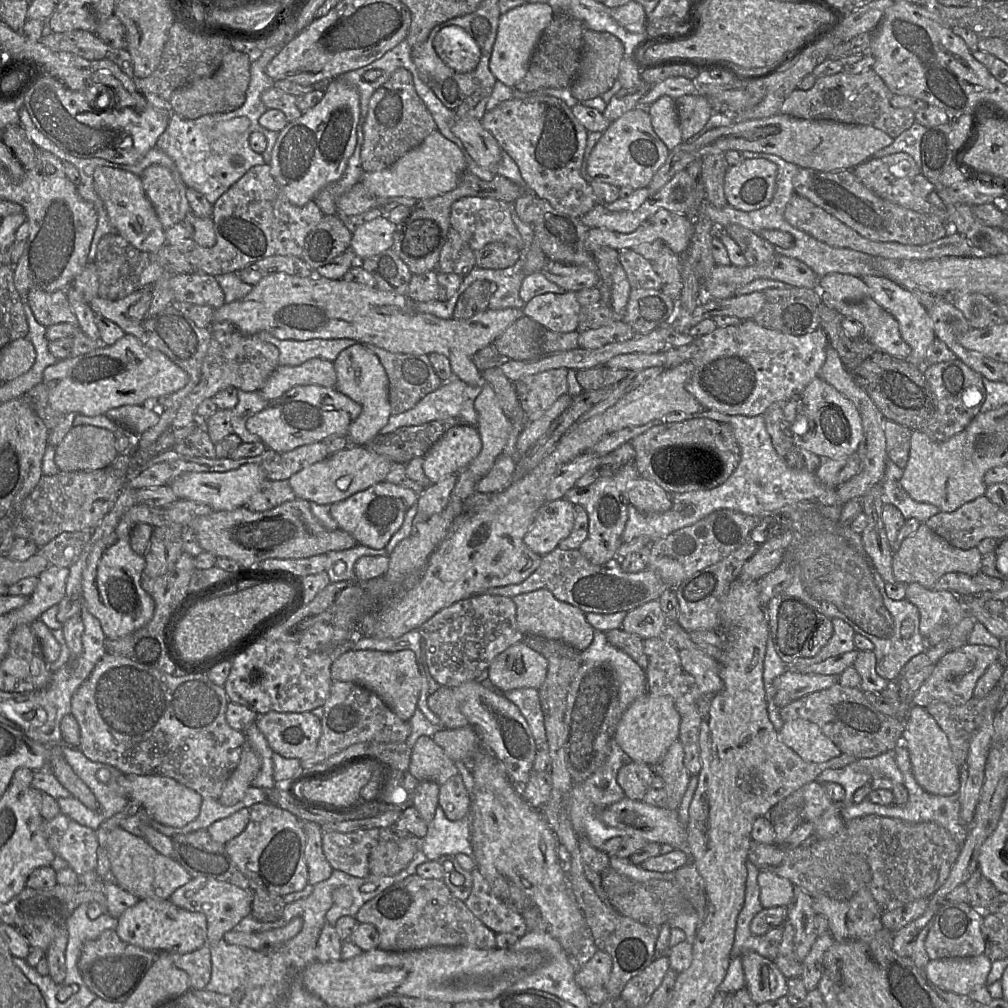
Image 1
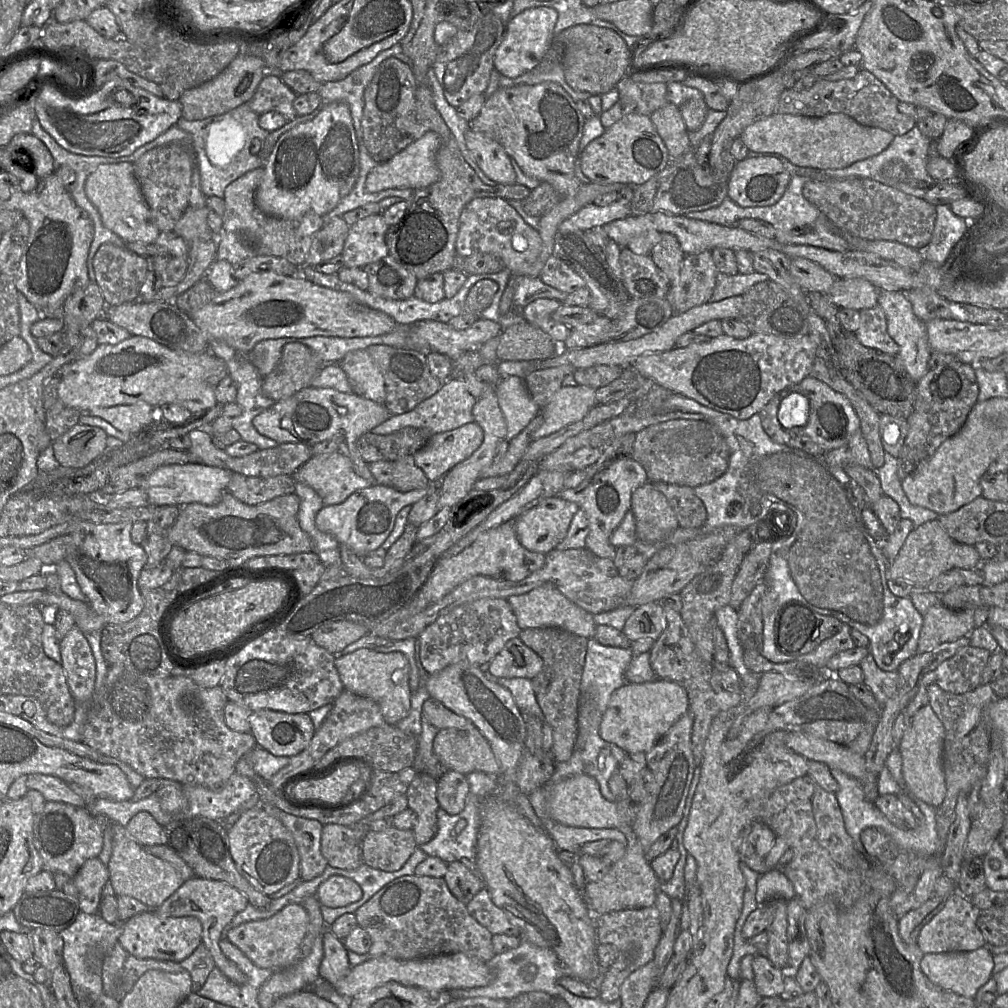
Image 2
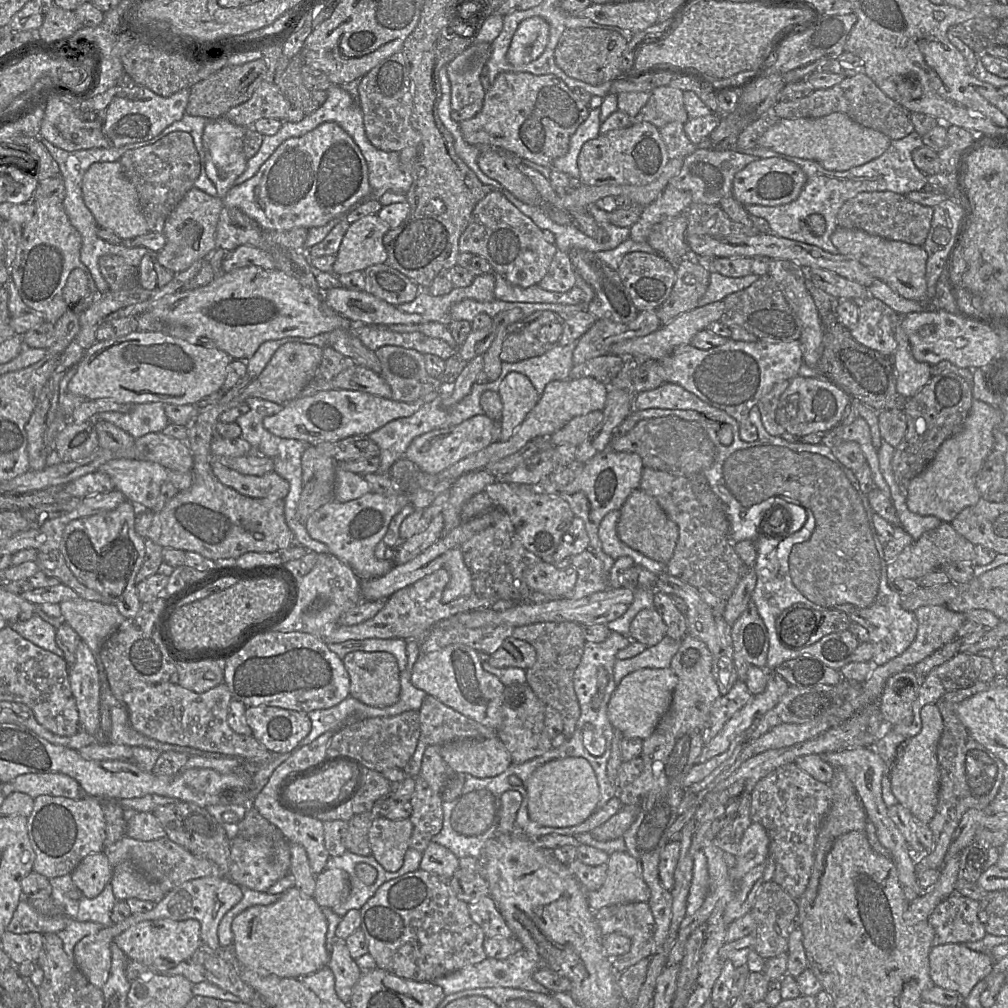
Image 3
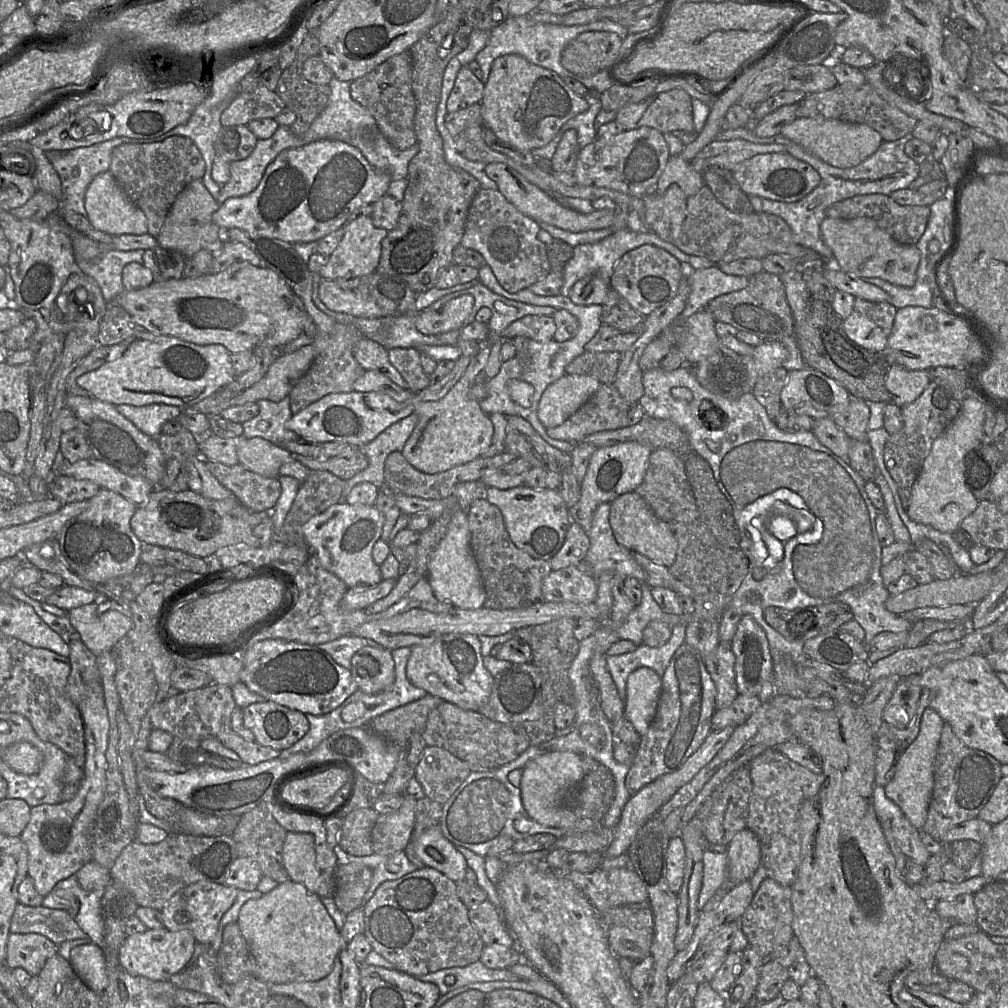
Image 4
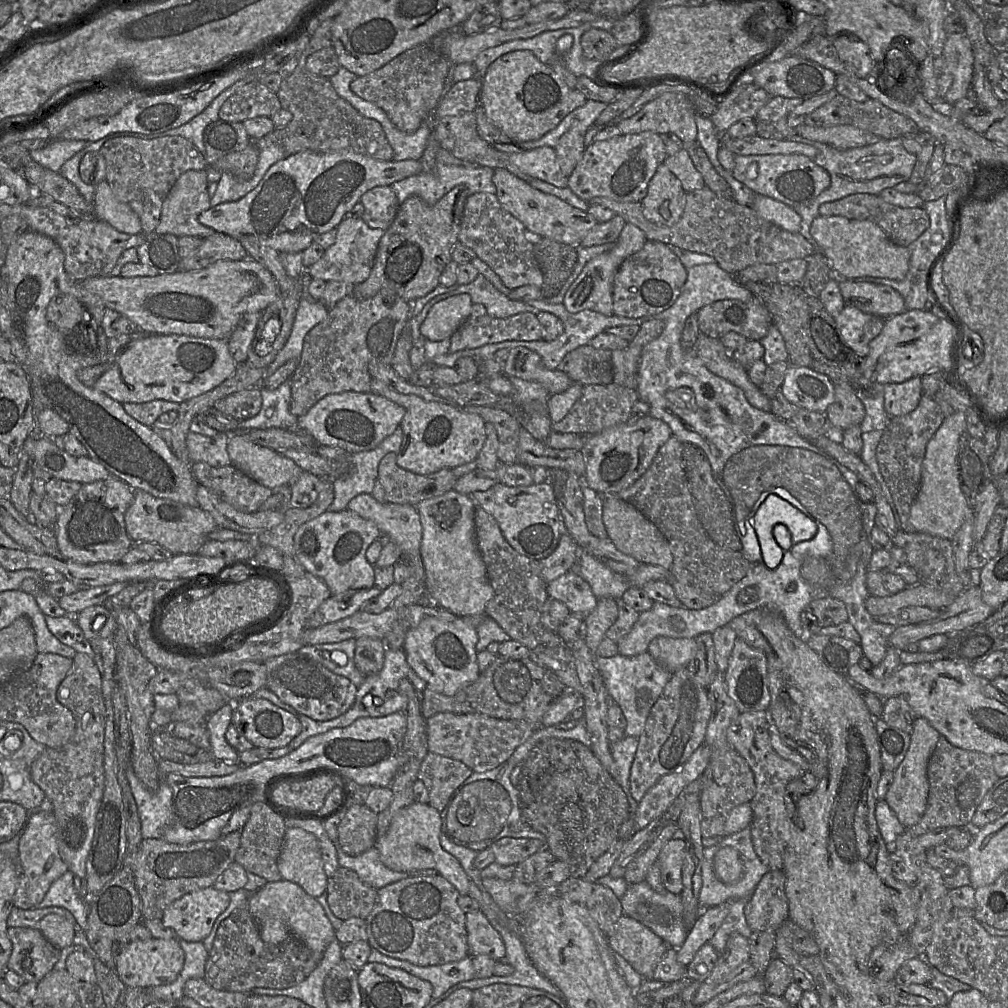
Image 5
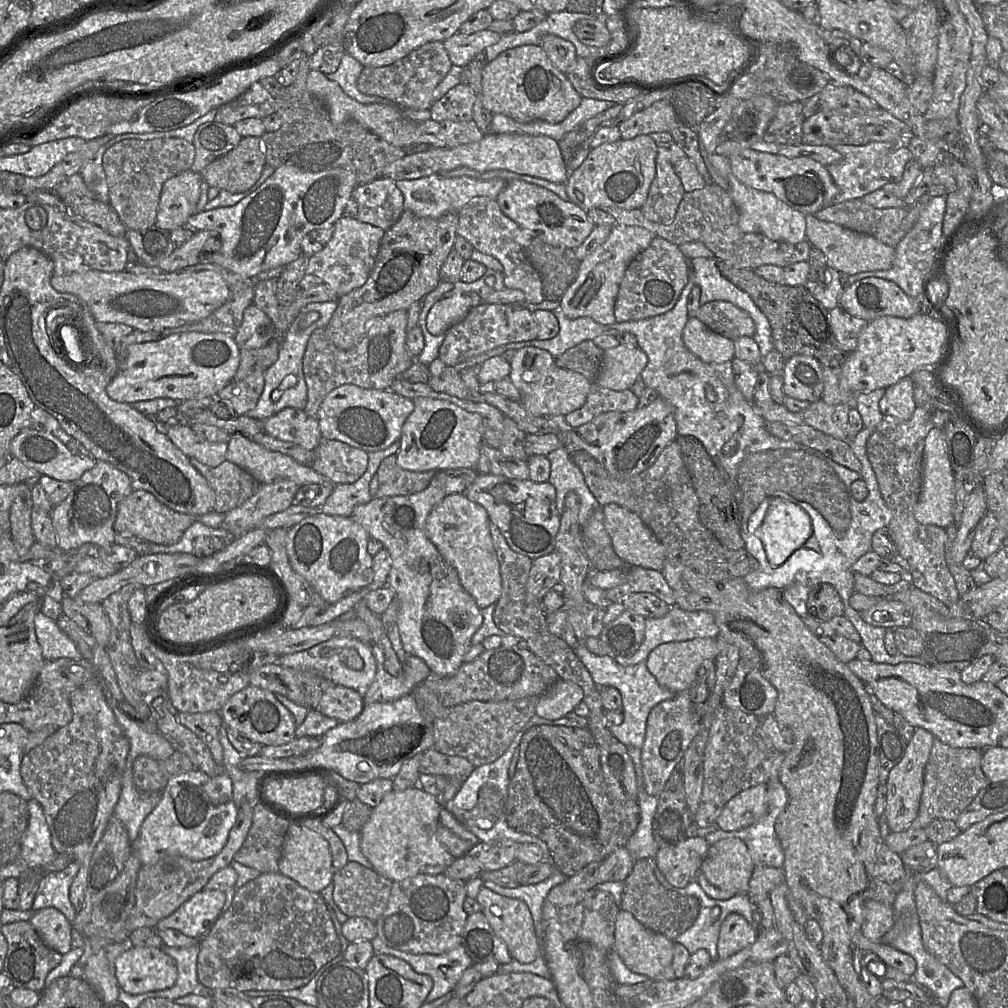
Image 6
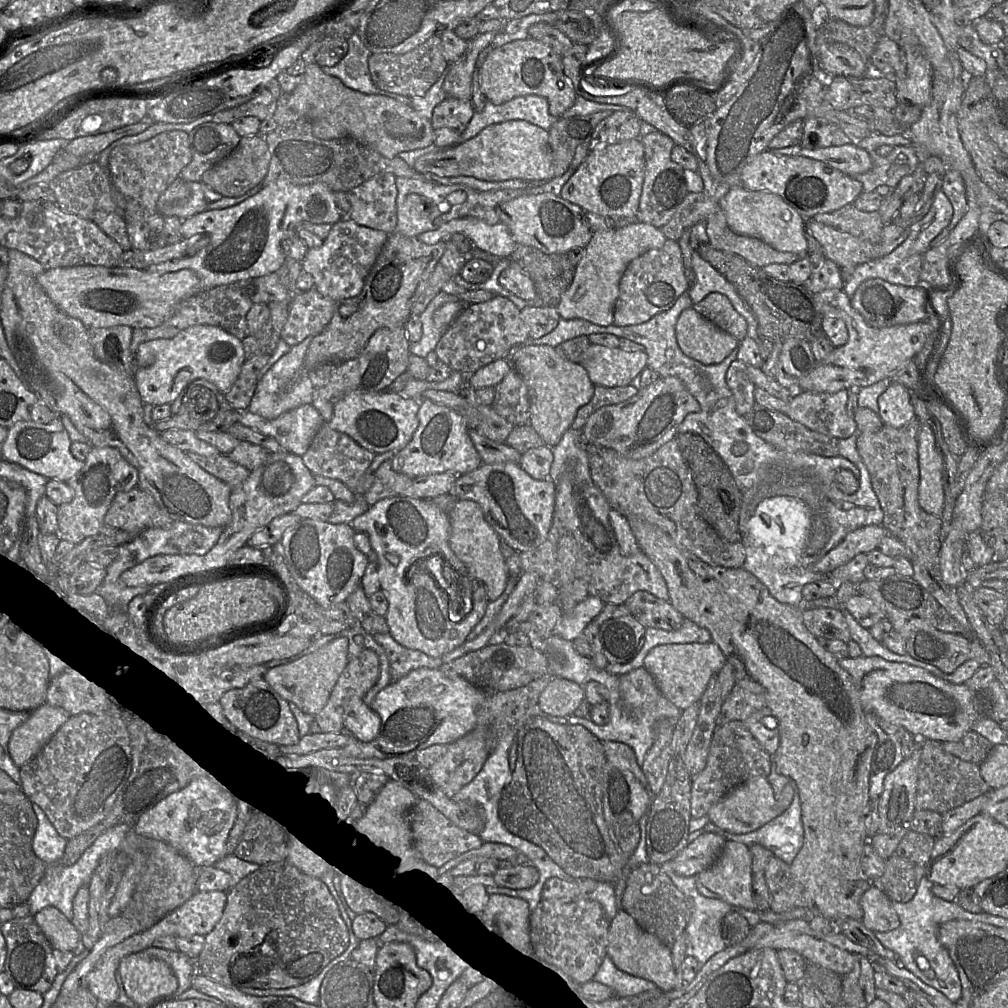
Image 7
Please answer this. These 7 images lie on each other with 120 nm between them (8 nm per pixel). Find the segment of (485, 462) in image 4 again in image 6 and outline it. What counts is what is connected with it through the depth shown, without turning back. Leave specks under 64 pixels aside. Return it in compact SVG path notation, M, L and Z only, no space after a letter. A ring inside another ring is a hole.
M396 455L384 458L376 472L379 489L374 498L406 496L425 490L437 471L413 472L398 466Z

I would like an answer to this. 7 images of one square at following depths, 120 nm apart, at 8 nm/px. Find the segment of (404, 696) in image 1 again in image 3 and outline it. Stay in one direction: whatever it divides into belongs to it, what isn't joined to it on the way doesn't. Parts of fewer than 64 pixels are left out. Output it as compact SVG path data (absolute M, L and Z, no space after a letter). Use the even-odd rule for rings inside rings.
M353 651L342 660L350 678L350 695L373 707L387 707L395 704L400 696L400 670L394 655L385 651Z

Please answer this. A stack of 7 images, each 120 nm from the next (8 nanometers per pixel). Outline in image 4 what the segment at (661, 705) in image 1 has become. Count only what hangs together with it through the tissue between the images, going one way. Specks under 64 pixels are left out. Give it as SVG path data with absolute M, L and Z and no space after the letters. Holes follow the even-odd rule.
M638 668L631 672L627 678L624 718L633 725L640 737L648 731L655 716L661 690L662 677L650 668Z

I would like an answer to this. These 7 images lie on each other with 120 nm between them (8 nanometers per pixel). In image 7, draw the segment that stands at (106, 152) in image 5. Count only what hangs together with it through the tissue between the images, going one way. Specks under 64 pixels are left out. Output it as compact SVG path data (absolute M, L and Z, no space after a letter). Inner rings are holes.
M181 130L162 132L137 144L123 144L109 155L112 184L125 198L137 200L149 214L157 212L157 201L192 159L188 133Z

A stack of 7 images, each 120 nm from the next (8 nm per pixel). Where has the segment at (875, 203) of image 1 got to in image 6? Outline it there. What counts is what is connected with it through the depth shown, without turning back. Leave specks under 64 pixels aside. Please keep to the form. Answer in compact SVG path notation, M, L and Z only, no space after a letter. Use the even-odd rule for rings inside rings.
M857 198L825 207L814 216L820 221L835 223L855 232L873 236L882 243L895 248L908 232L902 229L907 209L906 207L877 209L866 204L862 198Z

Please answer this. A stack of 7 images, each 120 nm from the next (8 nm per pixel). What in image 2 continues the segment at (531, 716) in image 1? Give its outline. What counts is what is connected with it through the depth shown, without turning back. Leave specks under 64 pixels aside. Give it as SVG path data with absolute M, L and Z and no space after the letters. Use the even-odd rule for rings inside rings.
M489 670L483 673L485 677L493 682L497 683L504 688L508 689L512 694L520 713L529 713L541 721L545 720L543 712L541 711L535 697L531 680L528 678L501 678L492 675Z

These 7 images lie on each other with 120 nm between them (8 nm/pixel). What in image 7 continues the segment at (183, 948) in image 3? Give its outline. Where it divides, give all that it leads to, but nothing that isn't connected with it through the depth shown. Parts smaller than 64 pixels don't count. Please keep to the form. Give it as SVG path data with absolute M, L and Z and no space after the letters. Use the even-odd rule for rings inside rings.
M142 952L122 958L117 971L127 997L138 1005L154 1005L169 999L178 987L168 964Z

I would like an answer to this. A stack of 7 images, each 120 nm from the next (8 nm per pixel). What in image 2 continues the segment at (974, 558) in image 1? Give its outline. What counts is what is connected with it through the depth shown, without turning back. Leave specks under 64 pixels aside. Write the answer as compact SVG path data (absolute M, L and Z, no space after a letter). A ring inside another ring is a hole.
M933 520L914 528L894 561L887 568L887 579L905 580L915 589L925 589L940 574L952 569L971 569L980 567L983 561L974 546L954 541L938 522Z

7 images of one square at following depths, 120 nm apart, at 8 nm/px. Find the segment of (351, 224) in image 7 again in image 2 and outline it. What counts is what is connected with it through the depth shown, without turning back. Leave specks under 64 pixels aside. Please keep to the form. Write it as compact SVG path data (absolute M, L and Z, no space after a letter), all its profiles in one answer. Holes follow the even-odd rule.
M382 214L369 215L351 225L341 254L344 267L364 267L387 256L388 248L385 242L385 233L388 227L389 225L384 220Z

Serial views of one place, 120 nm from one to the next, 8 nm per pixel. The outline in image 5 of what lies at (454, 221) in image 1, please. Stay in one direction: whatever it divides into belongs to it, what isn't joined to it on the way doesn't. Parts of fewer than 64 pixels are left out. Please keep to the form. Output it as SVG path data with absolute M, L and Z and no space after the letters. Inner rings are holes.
M478 192L465 201L458 241L473 250L509 290L526 285L541 288L542 272L533 255L533 244L524 236L525 230L524 225L502 207L495 194Z

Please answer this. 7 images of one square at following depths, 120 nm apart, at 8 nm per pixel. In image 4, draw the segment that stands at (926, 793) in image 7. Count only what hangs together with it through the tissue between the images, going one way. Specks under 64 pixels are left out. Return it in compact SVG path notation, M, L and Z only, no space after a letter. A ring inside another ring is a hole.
M944 722L933 764L934 786L926 822L921 833L943 843L946 832L965 821L977 818L1003 777L1002 764L988 753L966 746Z

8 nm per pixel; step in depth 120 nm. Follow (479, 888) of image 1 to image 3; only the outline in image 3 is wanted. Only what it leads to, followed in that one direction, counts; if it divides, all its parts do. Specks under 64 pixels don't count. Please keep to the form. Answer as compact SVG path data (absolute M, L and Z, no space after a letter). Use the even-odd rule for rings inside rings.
M490 895L468 904L471 919L482 929L486 938L514 937Z

